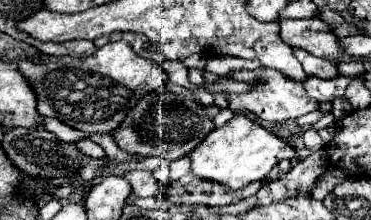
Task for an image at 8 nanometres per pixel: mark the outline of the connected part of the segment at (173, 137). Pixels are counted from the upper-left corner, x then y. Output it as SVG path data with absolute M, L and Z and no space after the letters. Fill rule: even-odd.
M158 89L146 93L136 107L126 115L126 119L112 131L114 141L120 149L130 155L140 157L164 157L168 161L180 159L182 155L190 153L198 143L212 131L212 117L216 107L204 107L198 101L184 99L184 95L174 95L170 91Z

